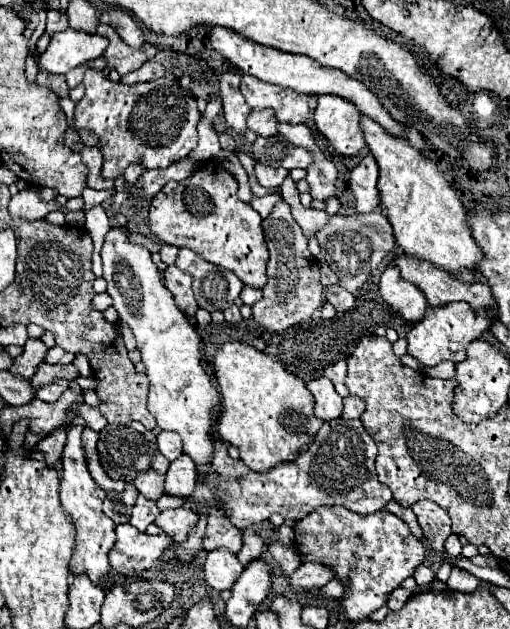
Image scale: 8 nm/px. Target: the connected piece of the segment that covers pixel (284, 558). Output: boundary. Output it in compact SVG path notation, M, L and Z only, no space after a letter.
M274 541L268 544L266 548L274 556L274 560L280 564L284 574L292 574L294 568L298 568L298 564L302 562L294 546L286 546L278 541Z

